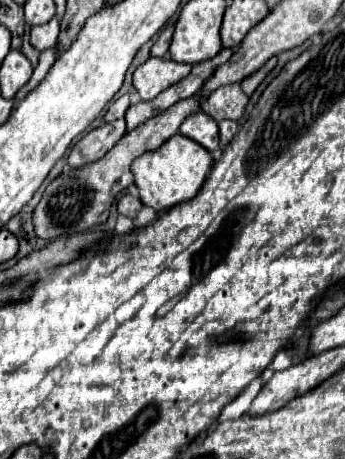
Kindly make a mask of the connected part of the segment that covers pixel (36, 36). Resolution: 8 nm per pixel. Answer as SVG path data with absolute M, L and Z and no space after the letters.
M54 17L48 25L38 25L38 27L32 27L30 29L30 43L36 51L46 51L50 49L56 39L58 39L58 31L60 31L60 25L58 25L58 19Z

